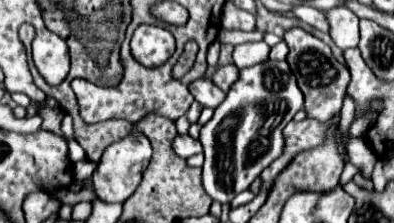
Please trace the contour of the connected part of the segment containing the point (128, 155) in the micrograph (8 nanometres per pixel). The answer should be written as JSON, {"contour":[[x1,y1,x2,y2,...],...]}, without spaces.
{"contour":[[132,131,122,141,112,143,104,151,100,165,92,175,92,185,96,189,98,199,106,201,106,203,124,203,134,193,134,189,138,187,138,183,142,179,142,171,150,163,150,157,152,157,152,145,150,145,148,137,140,131]]}

